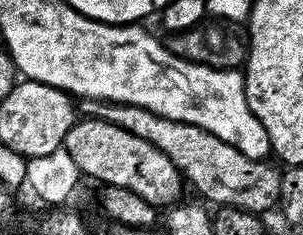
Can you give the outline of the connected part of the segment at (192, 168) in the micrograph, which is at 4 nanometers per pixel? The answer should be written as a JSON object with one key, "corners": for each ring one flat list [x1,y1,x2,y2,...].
{"corners":[[81,99,79,111,90,119,102,119,111,125,119,125,119,129,127,129,127,133,135,133,135,137,143,137,159,153,163,153,175,165,182,180,198,191,206,204,217,203,221,207,238,207,241,211,262,213,278,206,281,197,281,171,272,167,272,162,264,159,252,159,233,145,227,145,219,137,207,133,207,129,199,129,199,125,171,121,159,113,151,113,151,109,143,109,139,105,115,103,104,99]]}

